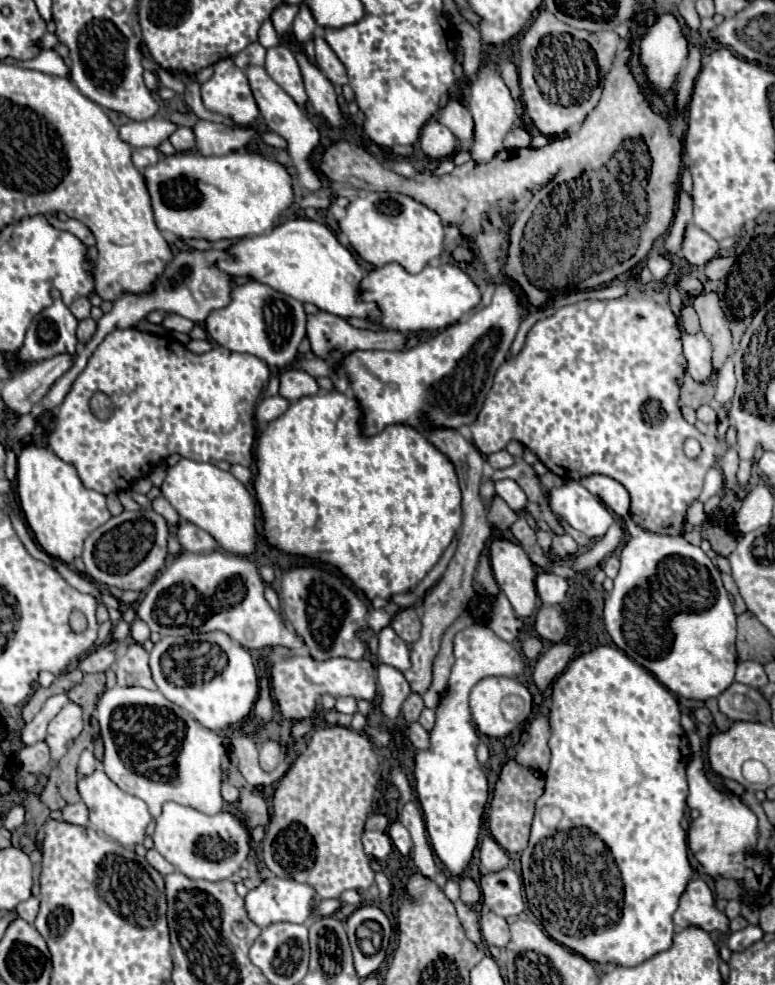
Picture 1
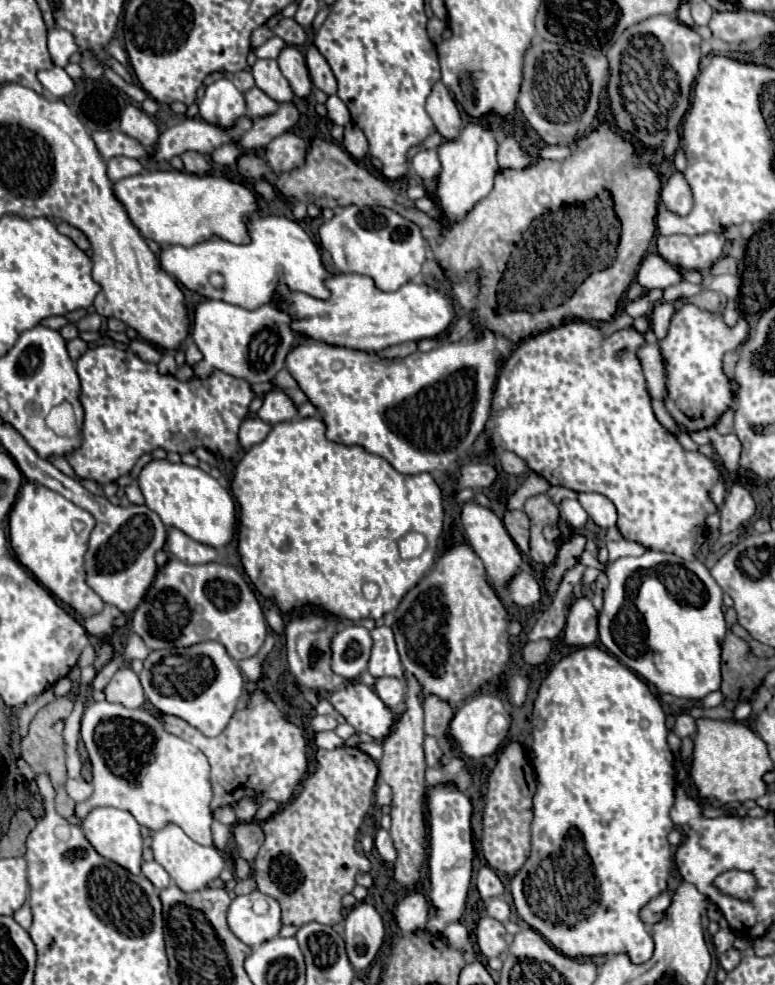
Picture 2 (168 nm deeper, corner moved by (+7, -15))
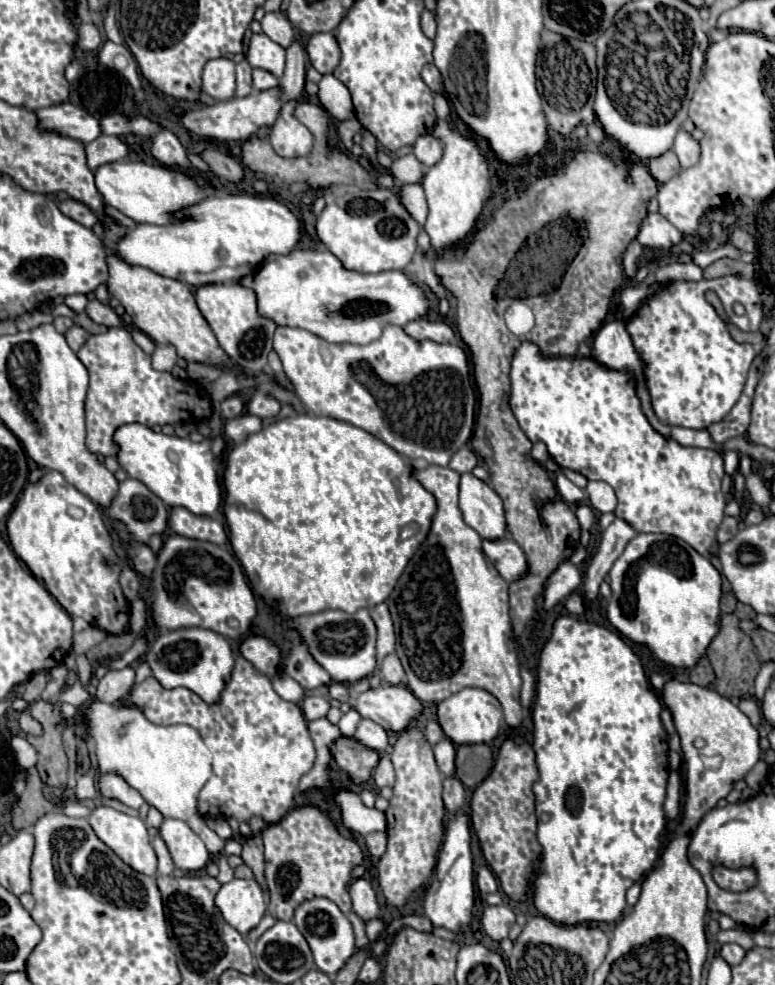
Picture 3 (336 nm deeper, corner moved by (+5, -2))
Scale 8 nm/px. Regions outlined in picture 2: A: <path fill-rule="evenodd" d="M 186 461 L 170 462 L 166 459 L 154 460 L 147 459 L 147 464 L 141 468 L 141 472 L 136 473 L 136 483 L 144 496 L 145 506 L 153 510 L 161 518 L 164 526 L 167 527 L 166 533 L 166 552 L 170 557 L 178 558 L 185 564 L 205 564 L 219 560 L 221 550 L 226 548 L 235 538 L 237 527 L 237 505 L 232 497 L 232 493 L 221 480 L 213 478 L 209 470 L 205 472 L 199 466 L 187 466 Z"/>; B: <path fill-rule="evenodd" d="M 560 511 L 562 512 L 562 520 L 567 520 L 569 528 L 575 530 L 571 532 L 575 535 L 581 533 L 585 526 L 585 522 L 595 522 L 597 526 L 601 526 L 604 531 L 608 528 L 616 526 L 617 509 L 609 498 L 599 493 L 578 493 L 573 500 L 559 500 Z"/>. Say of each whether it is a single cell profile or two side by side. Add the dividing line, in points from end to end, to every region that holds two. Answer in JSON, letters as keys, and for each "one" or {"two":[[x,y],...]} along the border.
{"A":{"two":[[167,528],[169,526],[177,527],[194,539],[220,550]]},"B":{"two":[[576,496],[583,509],[589,521]]}}

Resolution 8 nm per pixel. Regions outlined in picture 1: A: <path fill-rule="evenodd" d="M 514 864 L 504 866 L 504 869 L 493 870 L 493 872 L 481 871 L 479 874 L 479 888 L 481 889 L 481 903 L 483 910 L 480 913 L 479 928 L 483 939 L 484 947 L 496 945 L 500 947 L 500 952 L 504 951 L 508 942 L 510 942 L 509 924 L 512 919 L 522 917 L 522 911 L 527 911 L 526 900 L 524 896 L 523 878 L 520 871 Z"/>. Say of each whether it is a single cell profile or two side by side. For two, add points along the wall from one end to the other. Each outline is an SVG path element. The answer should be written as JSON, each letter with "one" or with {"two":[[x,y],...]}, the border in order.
{"A":{"two":[[484,909],[491,910],[509,921]]}}

